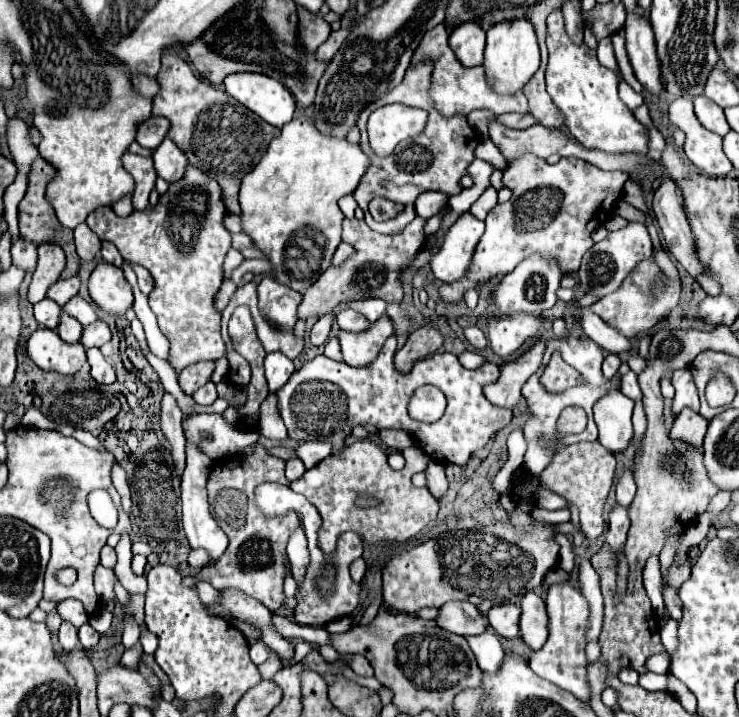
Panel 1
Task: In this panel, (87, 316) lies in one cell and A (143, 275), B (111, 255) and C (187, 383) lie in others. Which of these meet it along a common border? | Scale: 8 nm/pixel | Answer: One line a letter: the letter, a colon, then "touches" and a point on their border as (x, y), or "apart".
A: apart
B: apart
C: apart

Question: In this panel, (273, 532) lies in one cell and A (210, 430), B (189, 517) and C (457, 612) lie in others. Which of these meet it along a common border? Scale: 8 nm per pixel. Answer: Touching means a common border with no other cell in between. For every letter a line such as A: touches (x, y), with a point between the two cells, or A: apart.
A: touches (226, 456)
B: touches (215, 519)
C: apart

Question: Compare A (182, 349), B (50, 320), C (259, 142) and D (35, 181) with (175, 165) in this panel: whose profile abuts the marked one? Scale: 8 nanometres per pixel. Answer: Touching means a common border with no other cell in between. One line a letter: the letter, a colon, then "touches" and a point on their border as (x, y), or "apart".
A: touches (182, 175)
B: apart
C: touches (178, 147)
D: apart

